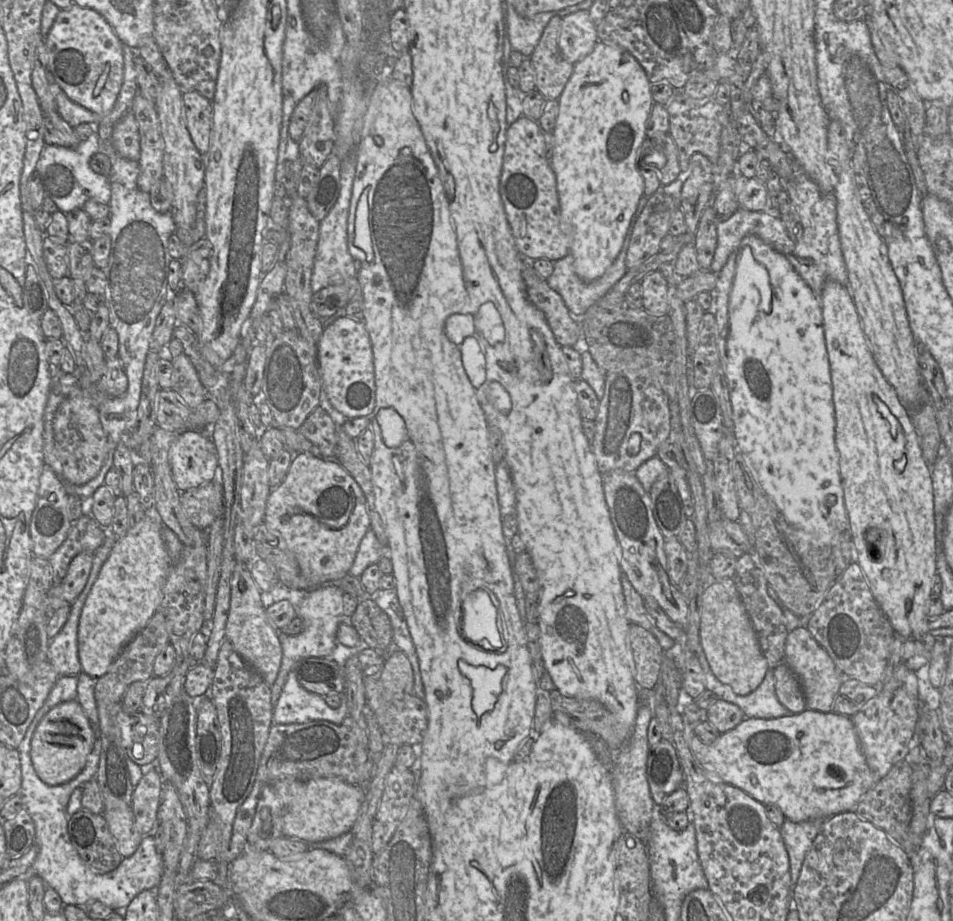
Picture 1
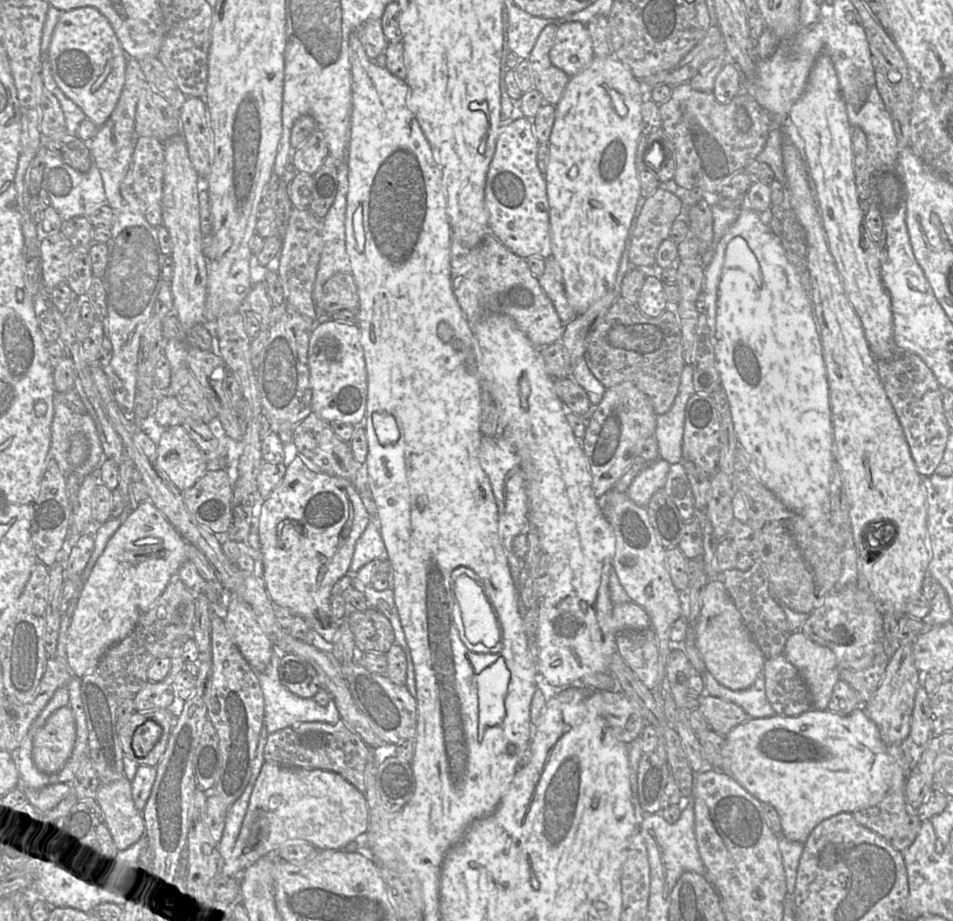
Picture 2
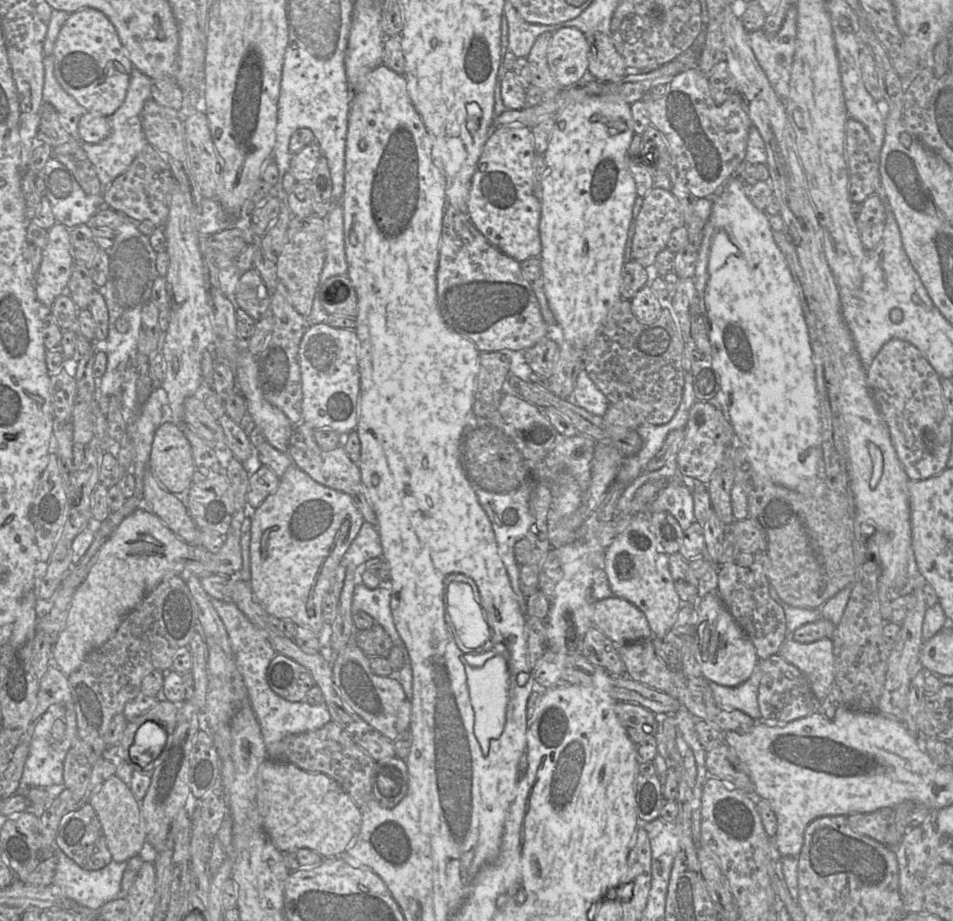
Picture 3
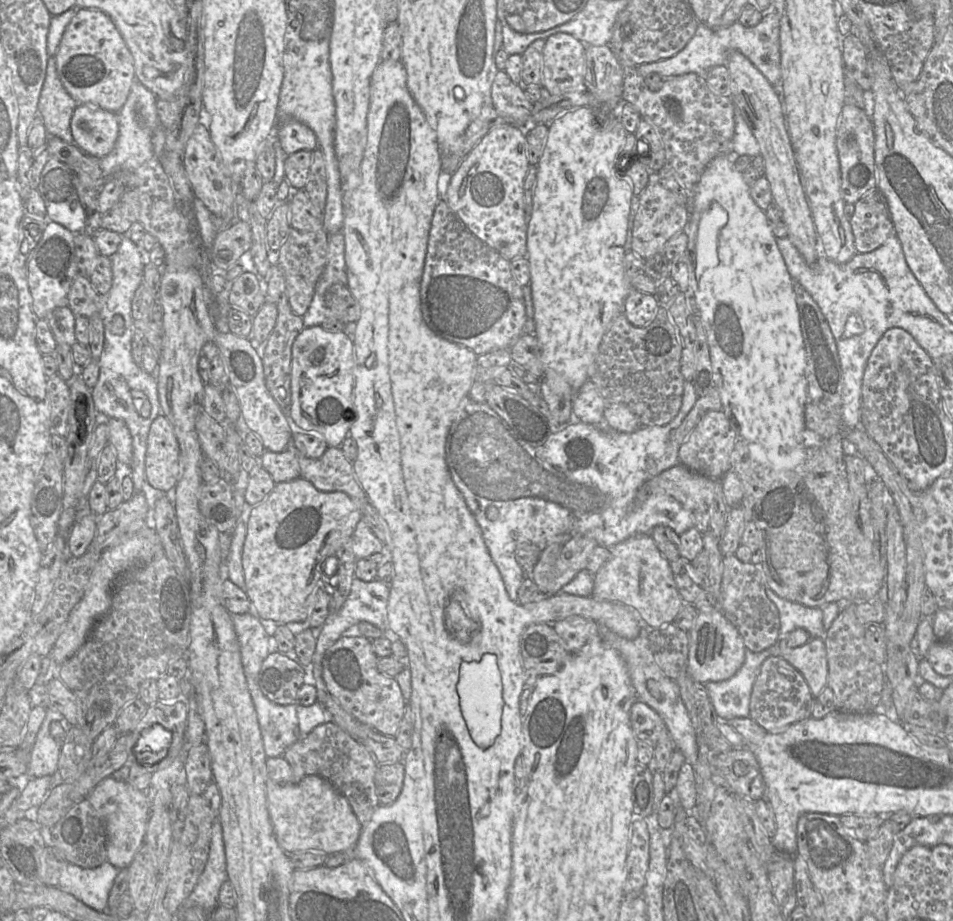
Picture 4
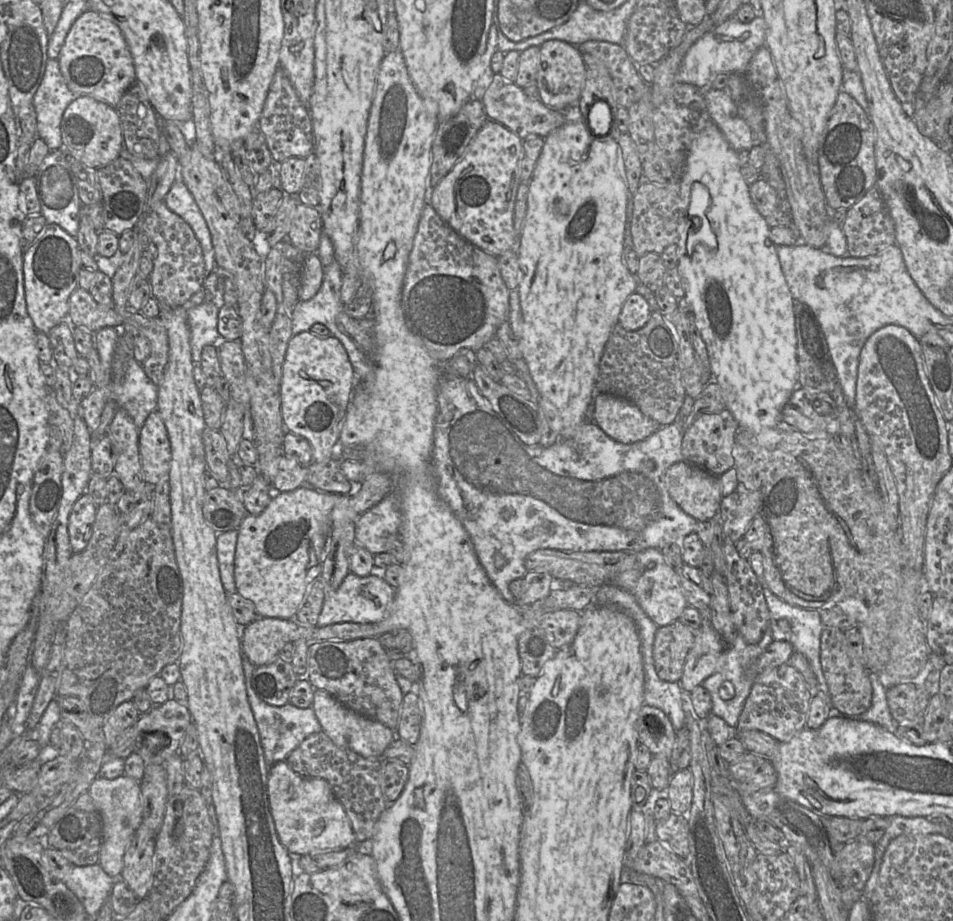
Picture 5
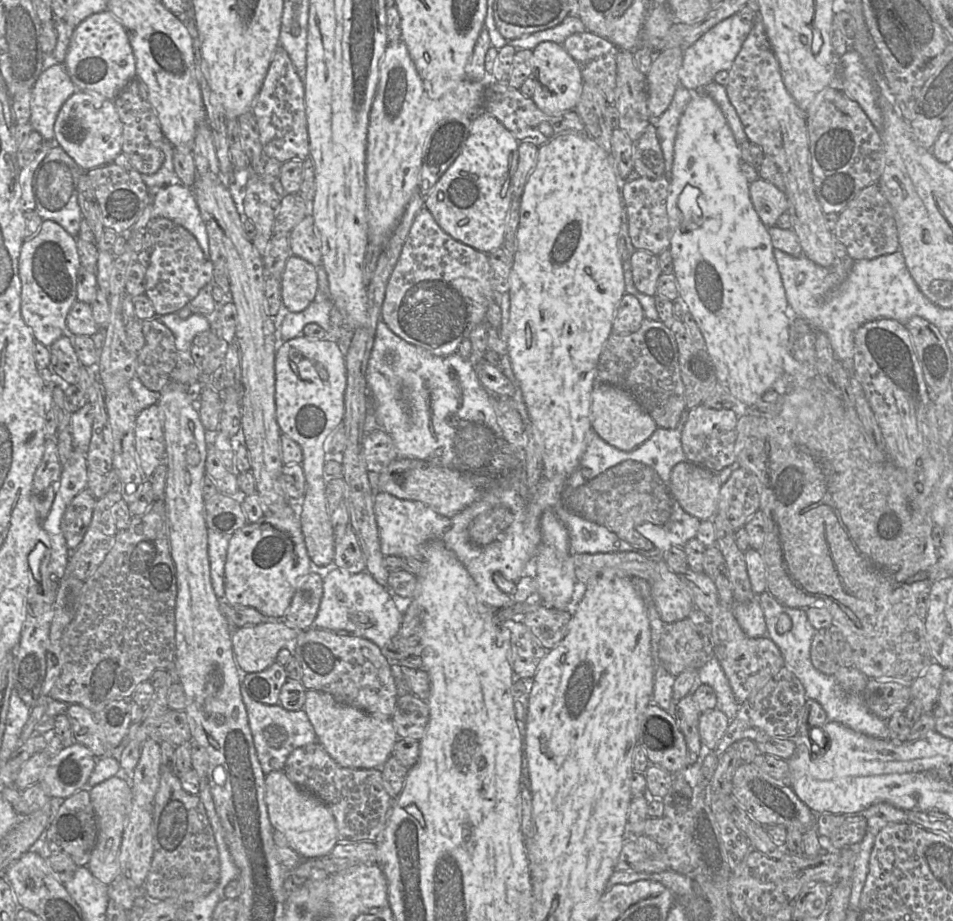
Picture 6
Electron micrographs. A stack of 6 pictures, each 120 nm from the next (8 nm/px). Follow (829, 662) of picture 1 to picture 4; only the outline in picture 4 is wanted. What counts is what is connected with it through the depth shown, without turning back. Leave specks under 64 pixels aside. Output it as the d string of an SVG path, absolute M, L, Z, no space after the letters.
M811 638L800 647L779 650L778 656L791 664L806 680L817 697L827 686L828 663L824 638Z

